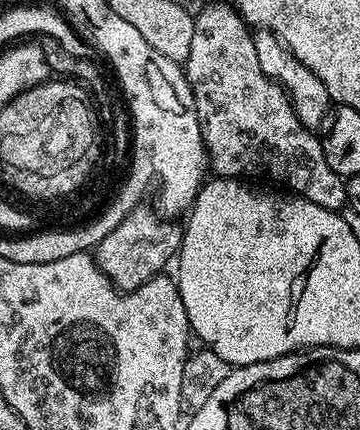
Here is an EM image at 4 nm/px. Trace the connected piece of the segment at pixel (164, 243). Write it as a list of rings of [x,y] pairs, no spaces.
[[[135,207],[126,214],[124,221],[120,221],[120,225],[112,229],[112,233],[108,233],[108,237],[101,239],[97,247],[93,248],[92,254],[98,268],[109,277],[115,287],[123,291],[134,291],[141,283],[148,282],[156,269],[161,268],[158,266],[169,259],[171,262],[182,246],[182,227],[169,218],[158,219],[159,212],[151,207]]]

